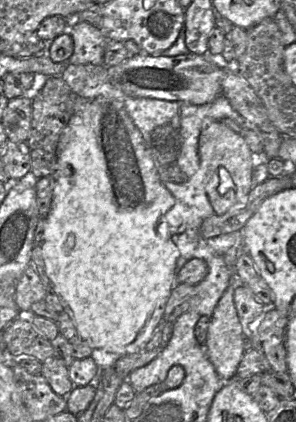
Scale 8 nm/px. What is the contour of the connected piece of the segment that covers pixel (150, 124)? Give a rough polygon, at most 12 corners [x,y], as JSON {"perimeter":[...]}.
{"perimeter":[[126,97],[148,146],[155,128],[180,130],[177,101]]}

